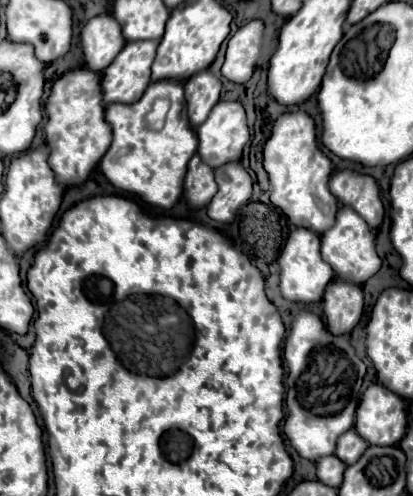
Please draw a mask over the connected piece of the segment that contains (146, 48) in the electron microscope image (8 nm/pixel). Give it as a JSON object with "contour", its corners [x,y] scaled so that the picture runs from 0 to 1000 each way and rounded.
{"contour":[[[317,81],[245,149],[249,202],[317,210],[332,206],[366,165],[366,125],[375,117],[375,81]]]}

